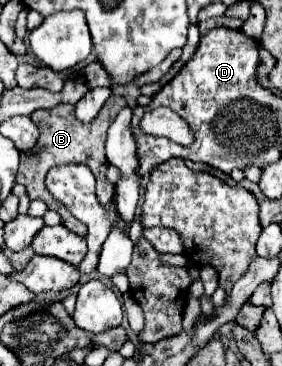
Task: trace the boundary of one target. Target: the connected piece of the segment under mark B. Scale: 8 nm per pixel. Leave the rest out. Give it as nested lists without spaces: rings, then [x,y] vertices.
[[[110,95],[110,99],[104,103],[104,109],[100,109],[100,113],[96,115],[96,119],[92,123],[80,123],[74,119],[74,107],[72,105],[56,105],[54,109],[40,109],[36,113],[30,115],[30,119],[38,125],[40,129],[40,137],[36,141],[36,145],[30,151],[20,153],[20,171],[16,181],[22,183],[28,189],[28,197],[30,199],[42,199],[48,209],[56,211],[62,215],[62,219],[70,219],[70,215],[66,213],[66,207],[62,203],[56,203],[54,197],[50,195],[50,191],[44,185],[44,177],[46,173],[56,167],[56,165],[68,165],[68,163],[84,163],[92,169],[92,173],[98,177],[98,199],[102,203],[110,201],[112,193],[114,193],[114,185],[106,179],[106,153],[104,153],[104,145],[106,145],[106,131],[108,127],[114,123],[118,111],[126,105],[124,97],[120,95]]]

